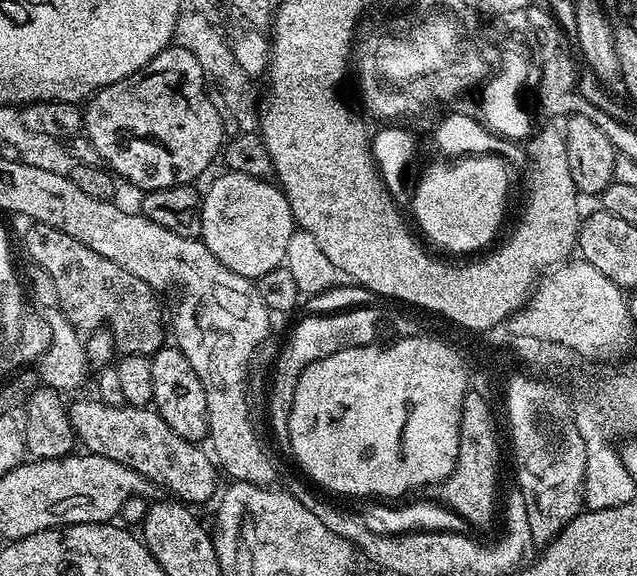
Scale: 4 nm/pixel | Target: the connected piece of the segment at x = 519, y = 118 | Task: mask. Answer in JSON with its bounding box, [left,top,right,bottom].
[452,34,534,142]

